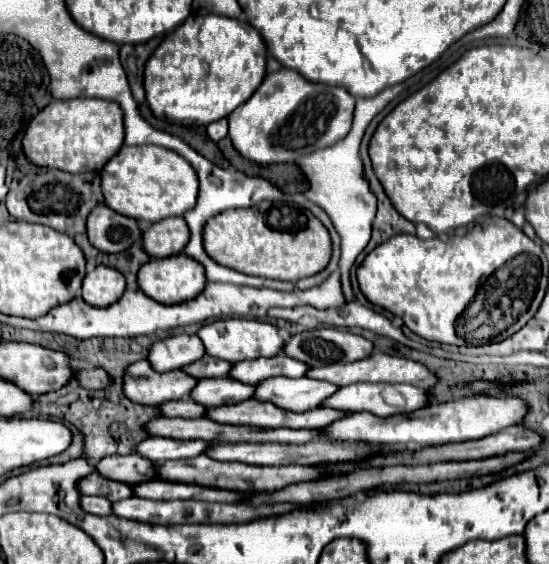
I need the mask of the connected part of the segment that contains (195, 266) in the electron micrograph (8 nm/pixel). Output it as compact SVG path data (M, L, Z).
M174 254L162 260L152 258L138 272L138 286L142 292L162 304L196 298L206 282L204 266L186 254Z

